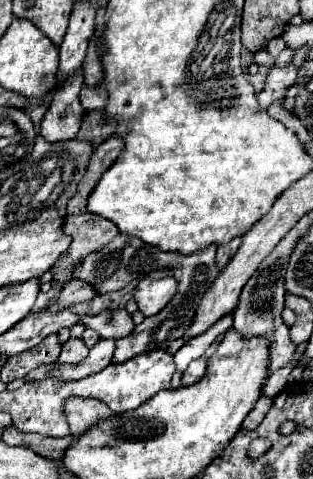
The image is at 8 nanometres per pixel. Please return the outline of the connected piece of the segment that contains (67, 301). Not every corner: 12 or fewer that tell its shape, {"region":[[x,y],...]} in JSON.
{"region":[[74,278],[50,300],[52,312],[96,298],[96,288]]}

